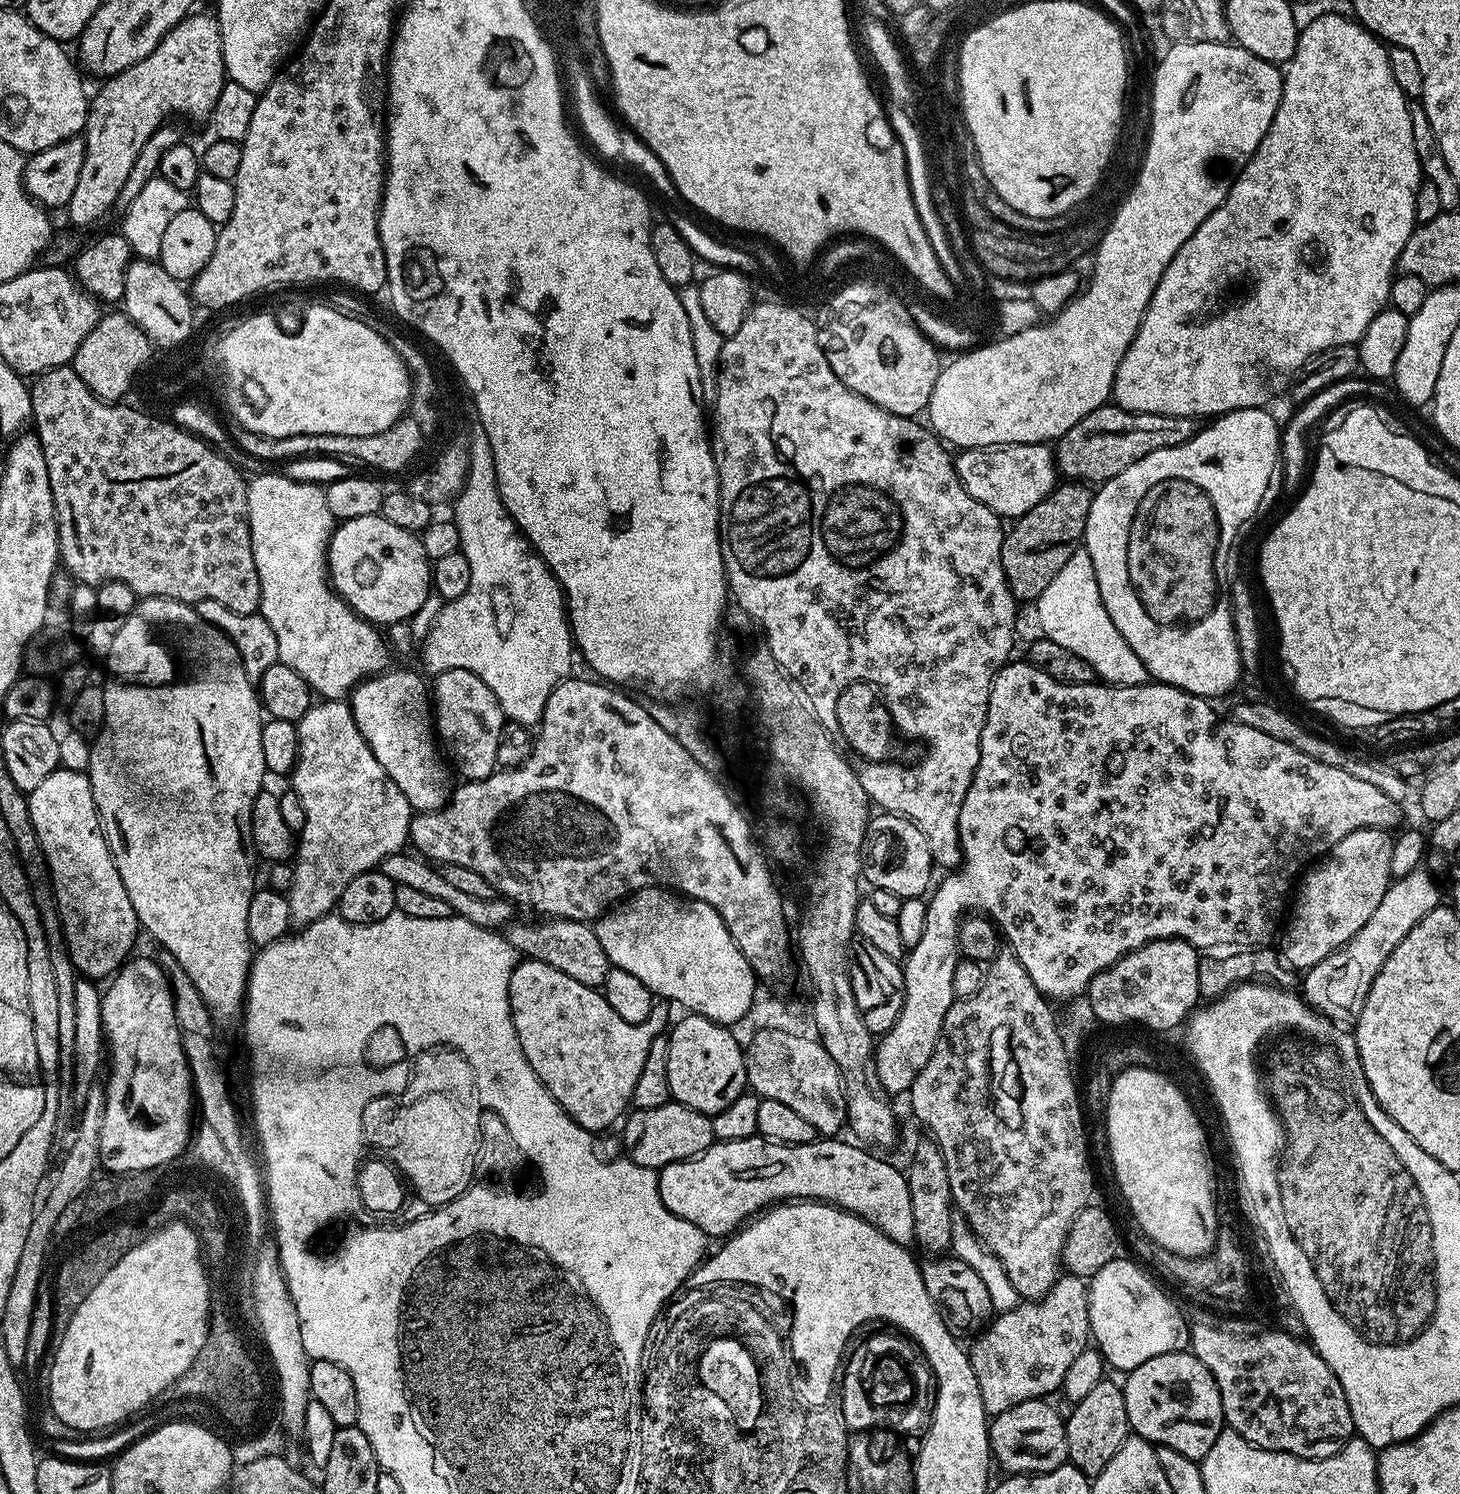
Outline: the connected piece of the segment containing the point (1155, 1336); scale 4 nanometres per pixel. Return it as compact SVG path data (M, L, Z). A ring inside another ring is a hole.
M1129 1259L1106 1262L1088 1284L1091 1339L1104 1357L1105 1365L1109 1369L1117 1368L1121 1374L1132 1372L1150 1358L1158 1358L1158 1354L1183 1352L1190 1344L1189 1325L1184 1325L1184 1316L1176 1309L1175 1302L1135 1259Z

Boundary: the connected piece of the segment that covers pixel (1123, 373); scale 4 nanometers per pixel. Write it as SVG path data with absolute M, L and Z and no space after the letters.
M1326 14L1300 29L1296 49L1282 75L1282 98L1270 130L1266 130L1258 150L1254 150L1254 154L1236 173L1224 201L1204 219L1194 234L1190 234L1190 238L1186 238L1186 242L1182 242L1150 298L1138 334L1134 342L1130 342L1112 383L1111 399L1119 407L1131 412L1197 418L1215 418L1235 408L1265 407L1268 401L1281 395L1293 383L1294 377L1313 356L1327 353L1330 346L1359 345L1366 326L1370 326L1370 322L1374 322L1376 315L1389 303L1388 295L1400 262L1402 246L1406 246L1410 234L1418 227L1414 202L1422 183L1422 169L1414 146L1410 100L1398 82L1394 82L1388 48L1379 36L1368 31L1352 16Z

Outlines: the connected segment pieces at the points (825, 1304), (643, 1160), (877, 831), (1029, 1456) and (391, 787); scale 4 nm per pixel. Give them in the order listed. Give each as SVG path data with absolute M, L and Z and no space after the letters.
M814 1200L799 1202L780 1202L767 1210L761 1211L751 1222L743 1225L735 1234L723 1241L720 1252L705 1259L692 1272L696 1280L708 1283L708 1272L720 1272L720 1284L749 1284L773 1294L782 1294L790 1305L792 1334L790 1345L795 1363L802 1366L814 1382L822 1381L822 1374L837 1375L840 1367L840 1355L844 1352L846 1338L865 1318L884 1318L888 1324L904 1325L900 1312L914 1306L916 1320L924 1326L930 1336L952 1334L944 1325L935 1302L924 1285L920 1273L921 1265L908 1253L905 1245L894 1242L882 1234L869 1220L838 1208L835 1204L825 1204Z
M675 1102L663 1104L654 1110L638 1108L629 1111L623 1124L627 1159L647 1168L659 1170L668 1164L701 1156L714 1143L712 1116Z
M893 812L876 815L869 819L868 829L864 835L866 863L862 868L863 879L869 880L872 888L890 890L890 894L898 894L902 898L923 897L925 895L923 892L927 893L934 884L934 879L932 880L934 861L922 830L918 830L913 820L895 816Z
M1047 1399L1018 1402L1002 1414L991 1417L988 1426L988 1447L993 1461L996 1460L1008 1474L1052 1472L1068 1460L1066 1446L1066 1420Z
M321 699L319 702L313 703L312 709L296 724L296 729L298 730L298 758L296 767L290 773L290 781L292 780L290 788L291 791L298 794L298 798L302 798L302 807L306 809L306 826L298 833L298 847L294 853L296 869L292 872L292 885L286 888L286 895L292 924L303 926L313 924L314 921L329 915L339 905L342 890L346 890L346 886L350 886L350 882L354 878L358 878L358 874L379 869L387 856L401 851L409 843L414 810L410 806L406 794L402 794L402 790L398 790L398 786L390 778L390 774L386 774L386 770L382 770L382 762L378 762L378 758L374 758L374 750L370 750L368 740L362 738L362 730L358 730L358 722L354 722L351 703L344 700Z

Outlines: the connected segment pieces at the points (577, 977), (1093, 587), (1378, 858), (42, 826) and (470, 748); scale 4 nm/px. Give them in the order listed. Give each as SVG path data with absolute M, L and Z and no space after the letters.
M546 918L542 922L513 922L503 929L502 935L517 954L527 959L546 962L561 970L574 981L594 989L601 989L612 965L602 947L595 929L585 921Z
M1083 546L1073 550L1066 564L1034 601L1034 607L1040 628L1044 631L1041 633L1058 642L1058 646L1066 646L1070 654L1078 654L1078 658L1089 664L1103 683L1126 686L1149 683L1150 677L1146 666L1142 666L1142 658L1138 658L1126 638L1118 634L1118 626L1114 626L1106 612L1102 594L1098 592L1098 578L1094 578L1094 562L1090 562L1090 554Z
M1382 828L1354 830L1299 877L1294 903L1283 929L1284 941L1278 945L1282 959L1289 968L1313 968L1322 962L1322 958L1334 954L1334 950L1358 934L1362 926L1366 926L1366 921L1370 919L1370 914L1374 914L1378 902L1382 902L1382 894L1386 894L1390 883L1394 841L1388 836L1391 835Z
M59 766L42 778L27 797L30 822L34 822L38 842L42 842L48 869L52 872L70 958L81 977L107 981L133 955L136 932L141 927L130 903L130 894L122 886L88 777L83 771Z
M446 670L445 672L435 673L434 680L436 680L436 685L433 683L430 688L430 696L434 701L434 720L438 725L438 736L441 741L444 740L448 743L448 748L452 751L451 763L454 765L456 763L456 768L458 771L464 775L463 779L465 781L469 780L484 780L488 776L491 776L493 772L497 771L498 765L496 763L496 755L498 754L498 746L501 736L504 734L504 727L506 725L506 717L504 711L498 706L498 702L494 698L494 694L490 690L490 686L486 686L486 682L482 682L482 678L478 678L474 674L470 674L470 670Z

